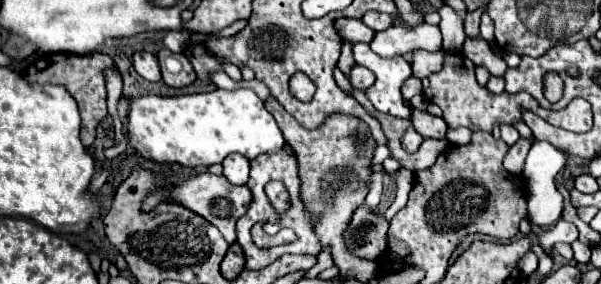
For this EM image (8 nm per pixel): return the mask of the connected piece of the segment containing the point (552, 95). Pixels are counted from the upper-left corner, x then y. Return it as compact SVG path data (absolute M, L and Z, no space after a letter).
M548 73L544 77L544 85L546 85L546 97L548 101L558 101L562 97L562 79L556 73Z

